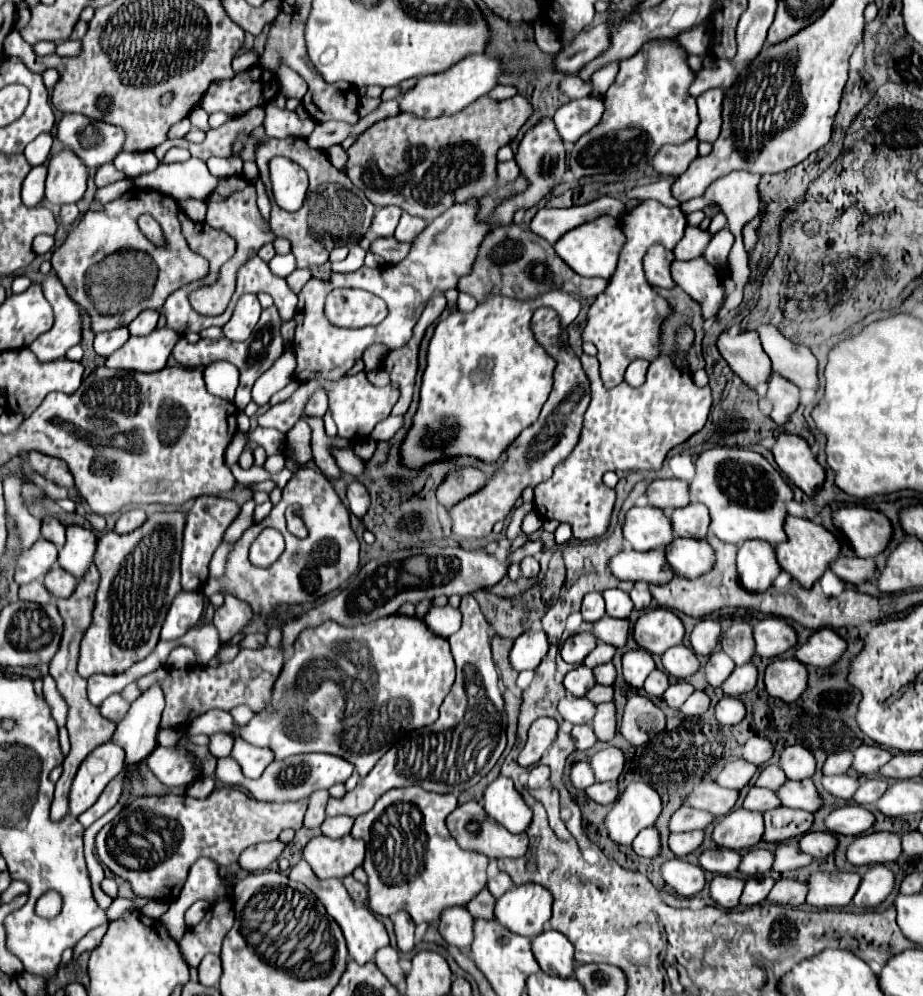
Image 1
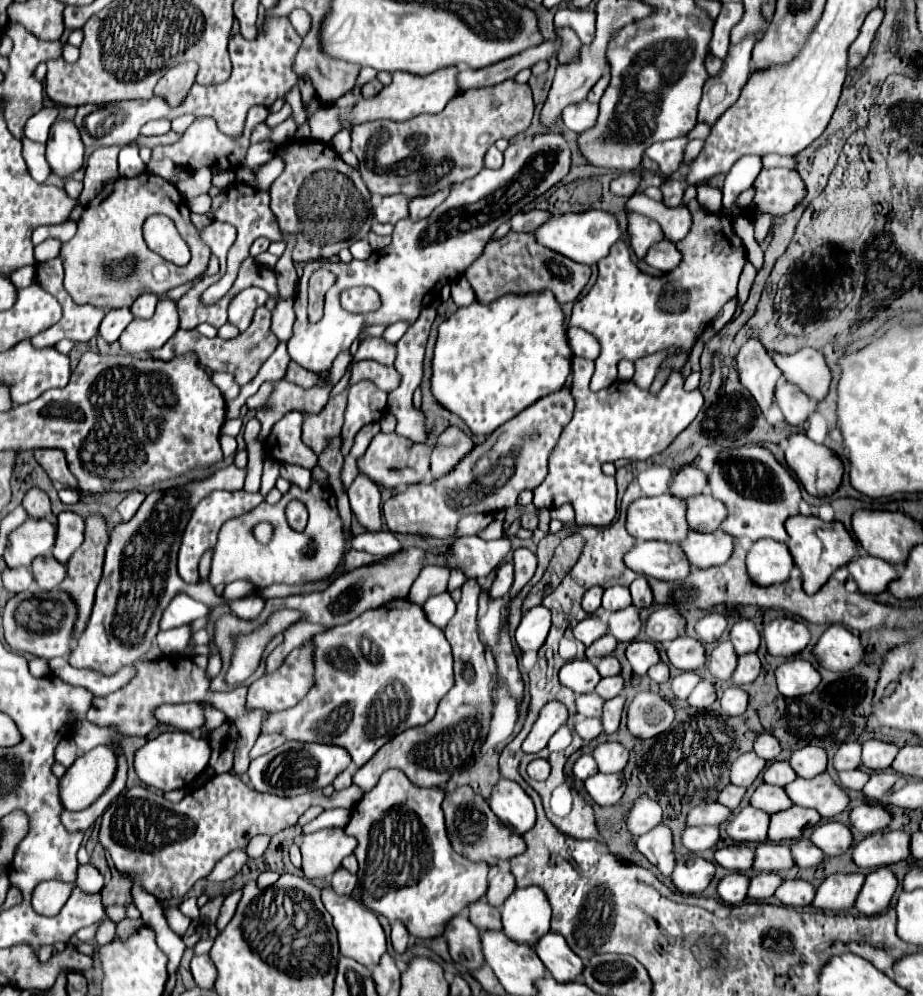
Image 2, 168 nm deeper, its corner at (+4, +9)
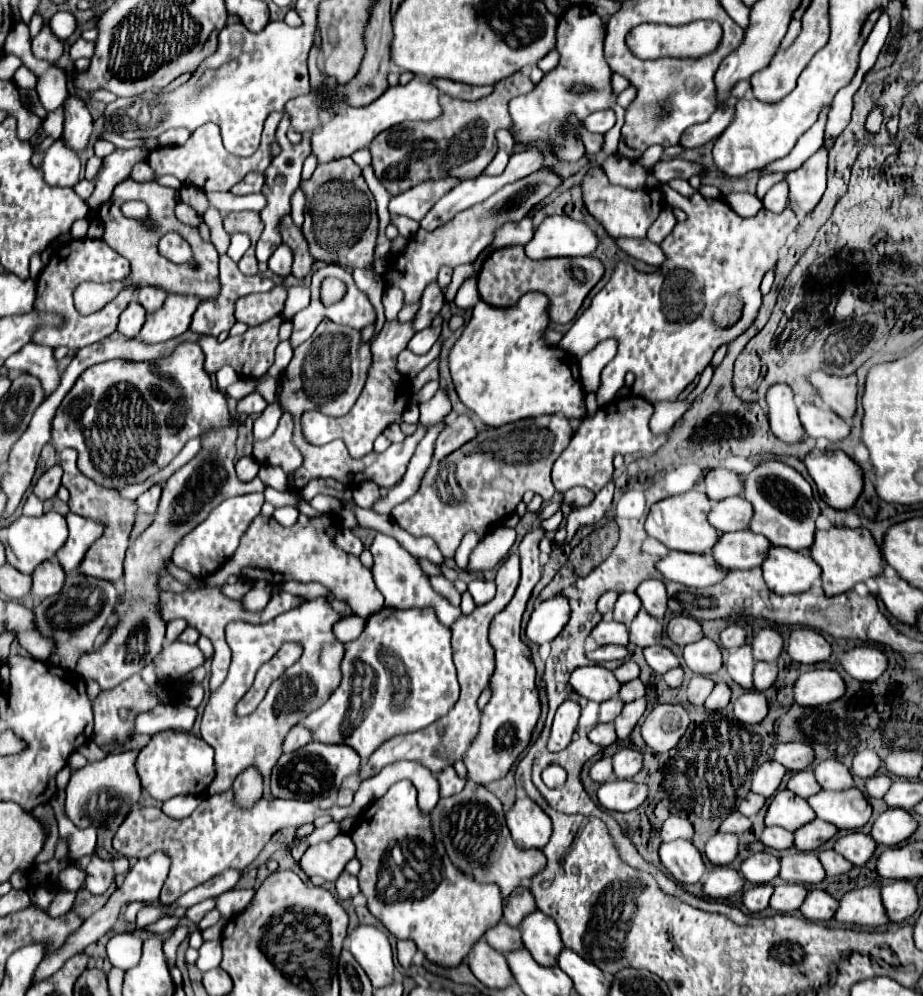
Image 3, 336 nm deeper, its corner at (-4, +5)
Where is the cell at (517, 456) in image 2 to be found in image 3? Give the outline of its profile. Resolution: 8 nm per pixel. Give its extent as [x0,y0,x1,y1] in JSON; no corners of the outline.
[391,415,571,559]

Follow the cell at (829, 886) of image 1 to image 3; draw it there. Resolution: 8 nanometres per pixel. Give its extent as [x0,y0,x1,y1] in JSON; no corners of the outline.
[835,887,891,927]

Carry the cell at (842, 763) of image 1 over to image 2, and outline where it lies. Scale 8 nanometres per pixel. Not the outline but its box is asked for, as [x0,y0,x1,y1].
[833,743,861,771]

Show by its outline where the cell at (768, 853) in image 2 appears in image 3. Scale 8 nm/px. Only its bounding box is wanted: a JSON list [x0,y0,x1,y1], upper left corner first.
[781,853,827,883]

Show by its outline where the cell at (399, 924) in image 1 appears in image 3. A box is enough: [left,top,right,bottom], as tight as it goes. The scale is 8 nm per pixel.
[397,941,417,969]

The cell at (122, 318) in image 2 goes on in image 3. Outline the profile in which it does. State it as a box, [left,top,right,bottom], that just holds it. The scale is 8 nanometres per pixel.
[117,301,145,337]

